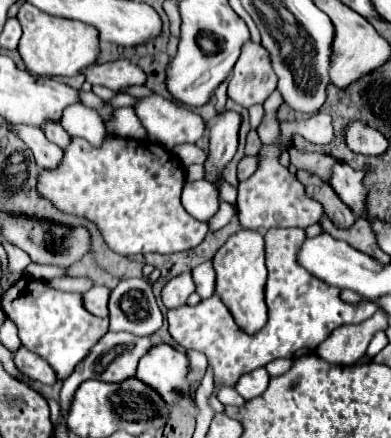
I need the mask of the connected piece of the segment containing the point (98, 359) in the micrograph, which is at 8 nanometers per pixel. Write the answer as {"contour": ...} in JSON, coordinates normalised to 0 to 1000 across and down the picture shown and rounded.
{"contour":[[[271,758],[266,772],[256,772],[256,781],[246,781],[246,790],[235,790],[235,799],[215,813],[215,822],[205,822],[205,831],[194,836],[194,845],[159,872],[159,890],[153,890],[153,932],[159,932],[159,954],[169,954],[169,941],[184,922],[189,895],[199,890],[199,881],[230,863],[246,868],[266,868],[266,872],[312,872],[332,858],[348,854],[348,831],[353,822],[389,795],[389,776],[384,772],[353,772],[338,767],[327,758]]]}

